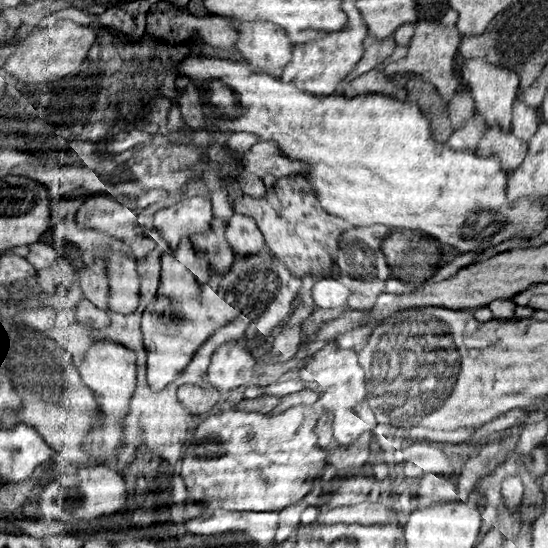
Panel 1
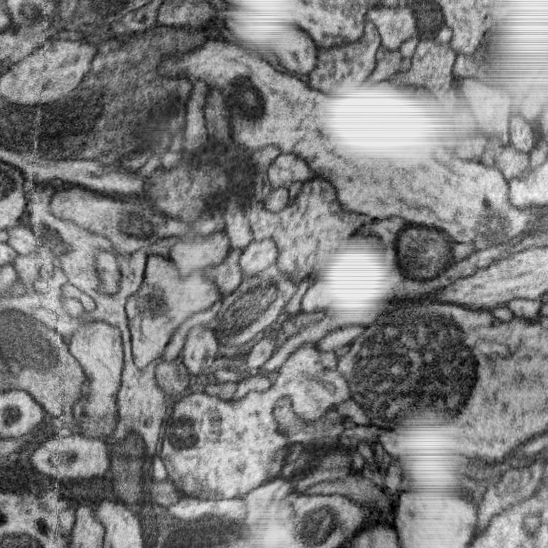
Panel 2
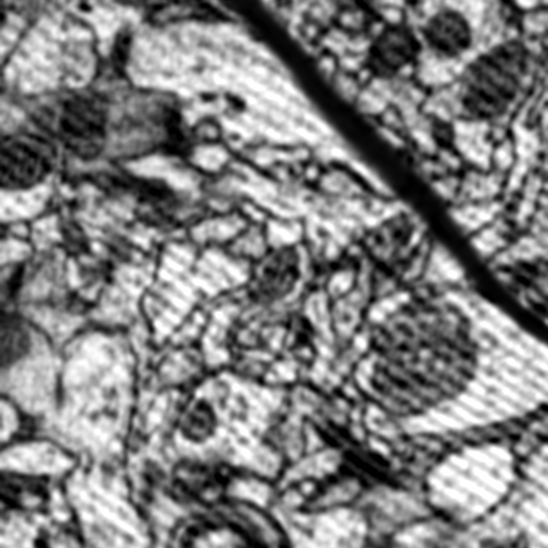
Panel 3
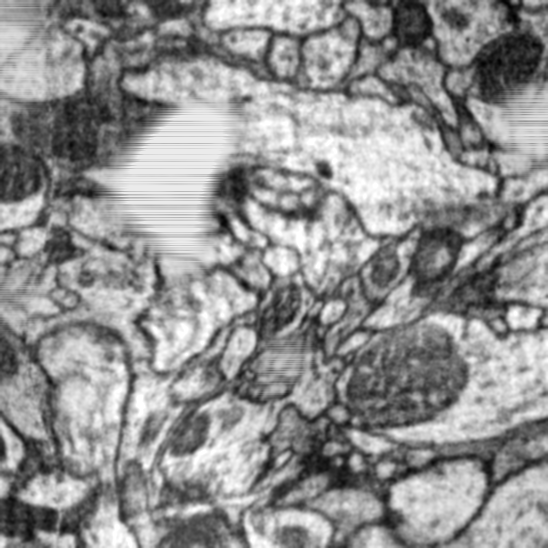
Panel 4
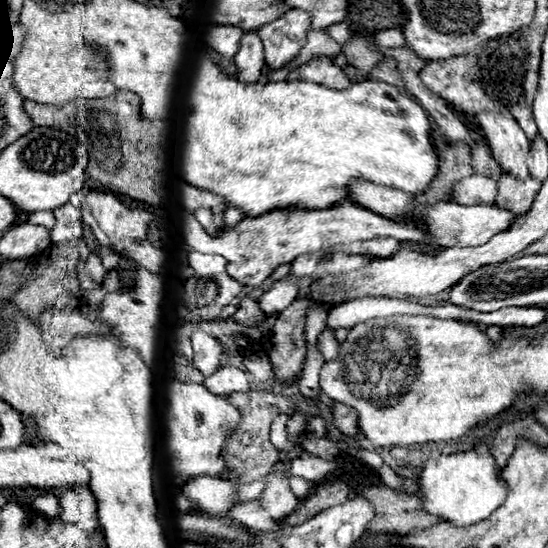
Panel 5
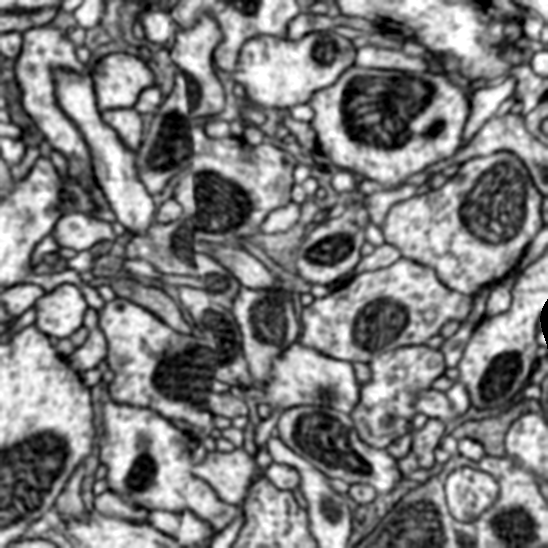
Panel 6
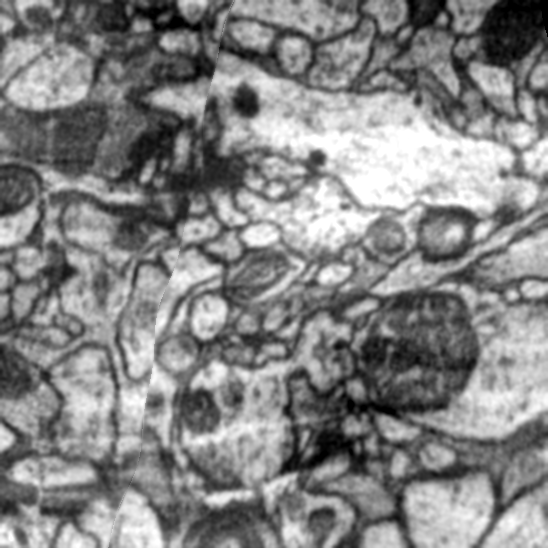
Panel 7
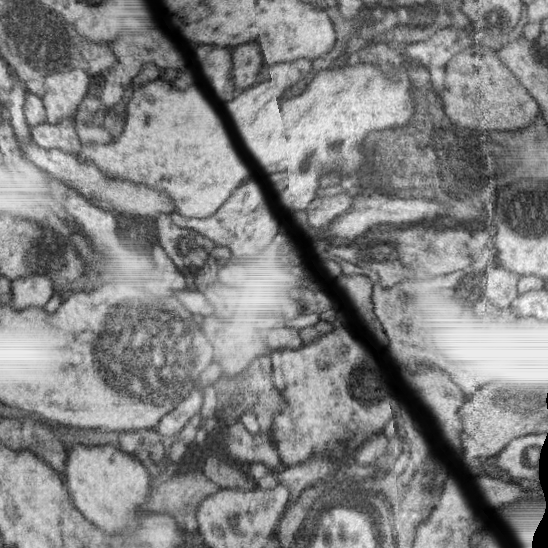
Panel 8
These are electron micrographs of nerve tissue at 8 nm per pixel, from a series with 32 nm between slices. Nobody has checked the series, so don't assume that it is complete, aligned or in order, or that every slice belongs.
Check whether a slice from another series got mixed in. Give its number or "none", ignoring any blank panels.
6

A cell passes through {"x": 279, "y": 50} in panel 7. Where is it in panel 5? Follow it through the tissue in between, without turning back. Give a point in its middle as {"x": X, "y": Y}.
{"x": 251, "y": 58}

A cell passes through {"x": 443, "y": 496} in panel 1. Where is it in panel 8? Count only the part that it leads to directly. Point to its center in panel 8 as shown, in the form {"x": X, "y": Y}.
{"x": 130, "y": 442}

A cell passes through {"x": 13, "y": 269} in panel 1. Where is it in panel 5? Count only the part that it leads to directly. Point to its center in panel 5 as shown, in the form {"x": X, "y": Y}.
{"x": 22, "y": 242}

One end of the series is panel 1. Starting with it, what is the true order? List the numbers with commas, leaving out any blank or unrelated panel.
1, 2, 7, 4, 8, 3, 5

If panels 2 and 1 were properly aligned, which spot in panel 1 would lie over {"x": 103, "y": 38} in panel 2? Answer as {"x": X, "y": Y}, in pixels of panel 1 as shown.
{"x": 100, "y": 26}

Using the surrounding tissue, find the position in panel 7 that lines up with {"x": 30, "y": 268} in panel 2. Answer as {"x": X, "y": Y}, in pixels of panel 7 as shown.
{"x": 26, "y": 297}

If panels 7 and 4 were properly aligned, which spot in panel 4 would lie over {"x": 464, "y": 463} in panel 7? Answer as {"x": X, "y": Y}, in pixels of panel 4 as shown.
{"x": 450, "y": 458}

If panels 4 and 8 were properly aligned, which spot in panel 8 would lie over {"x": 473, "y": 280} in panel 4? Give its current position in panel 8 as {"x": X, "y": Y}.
{"x": 93, "y": 253}

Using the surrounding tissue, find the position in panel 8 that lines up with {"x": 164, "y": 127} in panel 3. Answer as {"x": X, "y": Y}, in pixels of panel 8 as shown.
{"x": 374, "y": 173}

